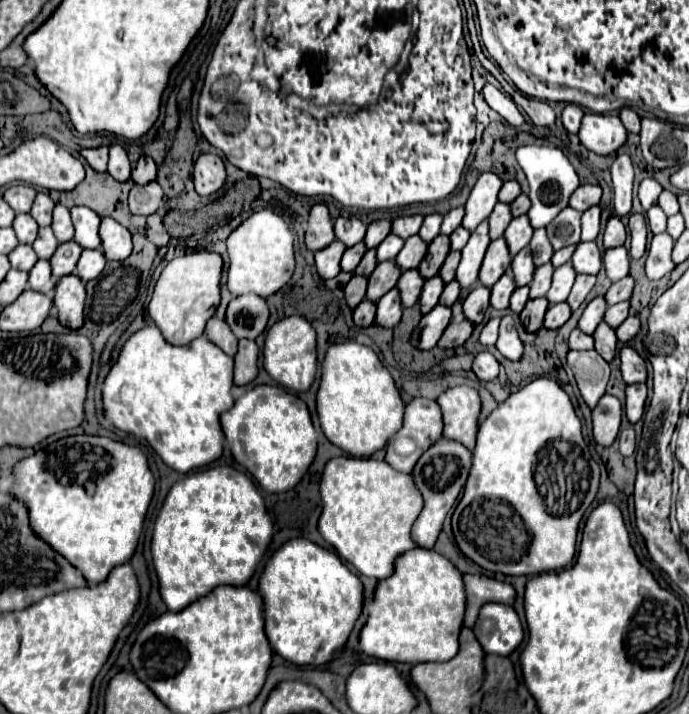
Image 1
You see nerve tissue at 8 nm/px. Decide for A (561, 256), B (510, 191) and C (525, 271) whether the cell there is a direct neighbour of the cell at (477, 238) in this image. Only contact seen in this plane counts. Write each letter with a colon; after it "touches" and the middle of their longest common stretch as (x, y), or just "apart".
A: apart
B: apart
C: apart

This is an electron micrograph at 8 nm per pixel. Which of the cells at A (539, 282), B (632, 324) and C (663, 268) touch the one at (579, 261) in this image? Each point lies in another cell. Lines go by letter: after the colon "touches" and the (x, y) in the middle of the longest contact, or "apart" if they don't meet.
A: apart
B: apart
C: apart

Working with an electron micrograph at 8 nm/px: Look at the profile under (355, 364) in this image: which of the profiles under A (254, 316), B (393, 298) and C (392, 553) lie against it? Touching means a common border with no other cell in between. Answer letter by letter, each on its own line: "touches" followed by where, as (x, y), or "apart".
A: apart
B: apart
C: touches (357, 457)

